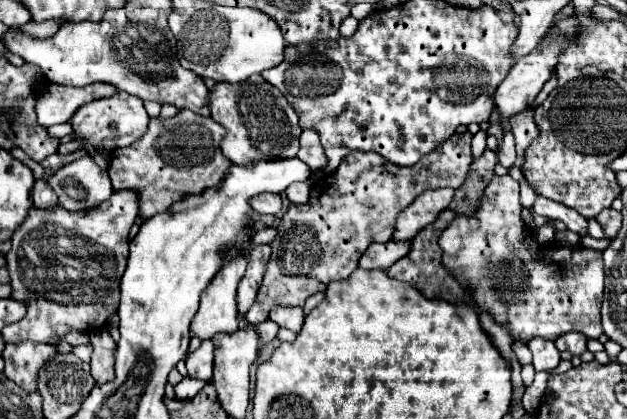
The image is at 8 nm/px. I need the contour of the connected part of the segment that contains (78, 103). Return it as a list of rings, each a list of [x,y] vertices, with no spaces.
[[[50,83],[44,93],[36,97],[36,115],[38,123],[42,127],[50,127],[56,123],[66,123],[82,105],[116,95],[118,89],[108,83],[92,83],[86,87],[74,87],[74,85],[58,85]]]

